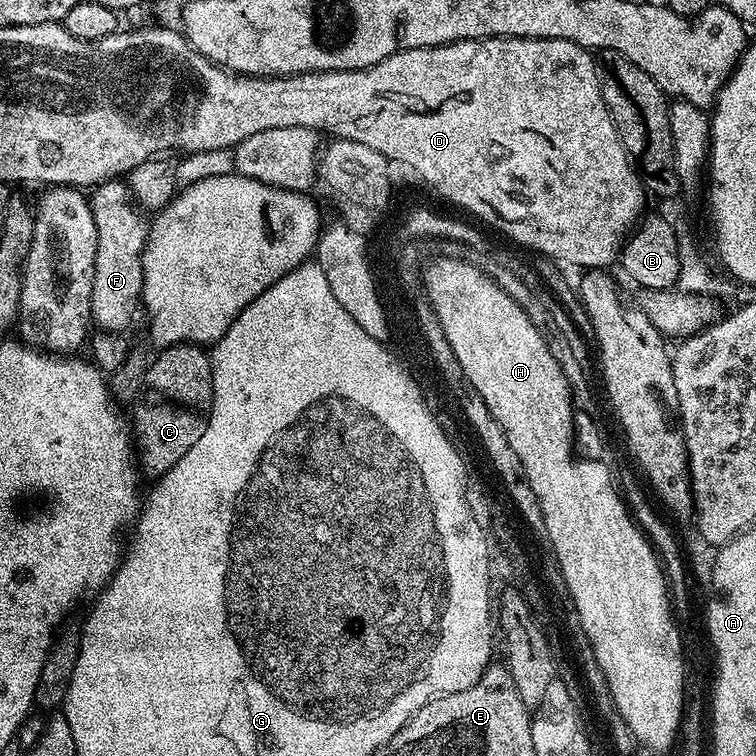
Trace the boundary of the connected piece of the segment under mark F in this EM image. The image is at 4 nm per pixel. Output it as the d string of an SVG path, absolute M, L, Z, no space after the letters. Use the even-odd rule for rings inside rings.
M123 179L105 180L95 185L90 203L96 223L97 250L94 258L92 320L97 329L123 333L131 326L136 308L142 304L142 253L148 241L149 221L134 203ZM144 219L146 219L144 221Z

